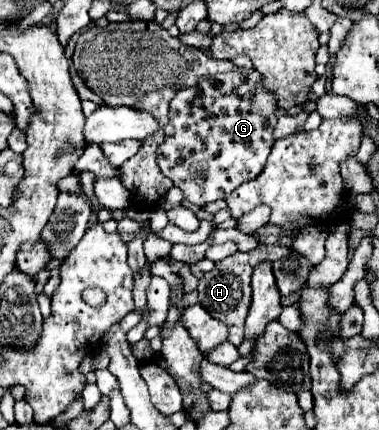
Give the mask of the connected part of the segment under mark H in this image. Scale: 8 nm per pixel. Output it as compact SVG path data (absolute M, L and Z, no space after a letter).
M233 265L229 269L213 269L205 273L199 281L199 305L217 321L225 323L229 327L229 343L239 347L243 343L243 329L245 329L245 317L251 305L251 265Z

